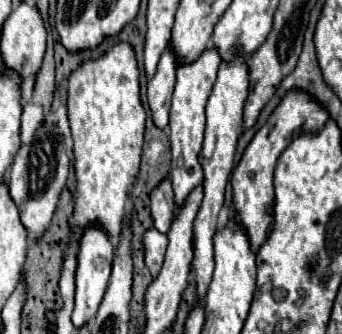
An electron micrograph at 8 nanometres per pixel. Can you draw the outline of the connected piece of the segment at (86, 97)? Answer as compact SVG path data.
M117 42L95 60L85 60L69 76L67 116L73 134L77 194L71 226L75 238L87 224L101 224L111 238L123 228L125 202L139 172L141 146L145 134L145 108L141 102L139 66L129 42Z

